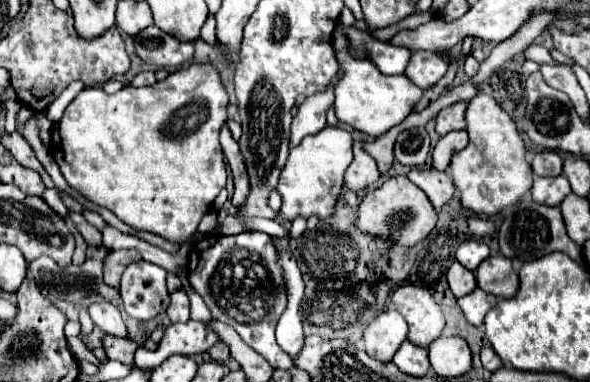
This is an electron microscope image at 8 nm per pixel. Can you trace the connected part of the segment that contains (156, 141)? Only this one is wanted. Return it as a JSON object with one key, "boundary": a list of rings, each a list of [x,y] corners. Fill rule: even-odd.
{"boundary":[[[190,64],[184,66],[176,72],[172,72],[166,80],[156,82],[152,86],[146,88],[134,88],[134,86],[124,86],[122,90],[118,90],[116,94],[106,94],[102,88],[84,88],[66,108],[64,116],[60,122],[54,124],[52,128],[52,144],[50,144],[50,152],[56,160],[56,164],[60,166],[60,172],[64,176],[64,180],[68,182],[70,188],[74,188],[76,192],[80,192],[86,200],[108,208],[110,212],[114,212],[122,222],[138,228],[138,230],[148,230],[154,232],[166,240],[172,242],[188,242],[190,236],[196,232],[200,218],[212,208],[216,196],[220,194],[220,190],[226,186],[226,168],[224,168],[224,154],[218,142],[218,132],[222,128],[222,124],[226,122],[226,106],[228,106],[228,96],[224,90],[224,84],[218,78],[216,68],[208,66],[208,64]]]}

